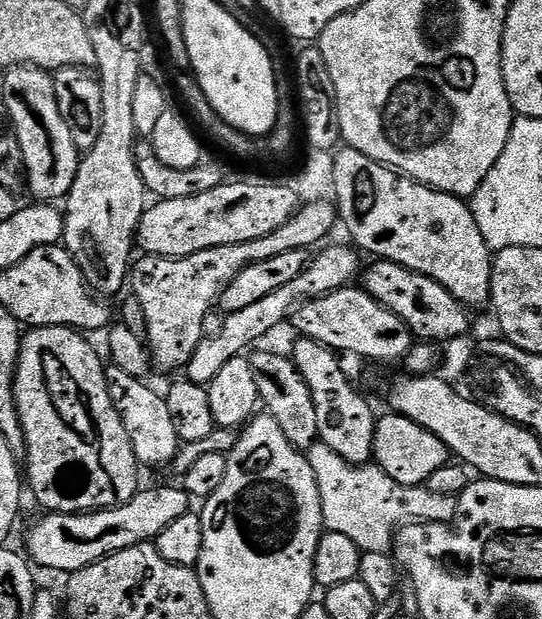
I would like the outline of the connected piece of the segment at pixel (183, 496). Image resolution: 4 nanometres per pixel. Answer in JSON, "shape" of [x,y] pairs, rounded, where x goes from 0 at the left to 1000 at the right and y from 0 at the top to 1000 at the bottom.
{"shape":[[[280,785],[260,788],[232,814],[205,817],[201,824],[166,824],[161,830],[98,830],[83,829],[52,856],[52,889],[48,895],[68,916],[83,914],[89,921],[125,921],[138,924],[188,905],[197,895],[225,892],[232,885],[247,885],[264,876],[279,877],[321,840],[351,829],[347,798],[330,785]]]}

